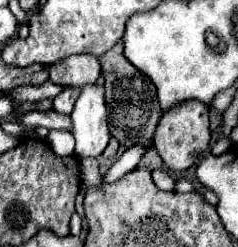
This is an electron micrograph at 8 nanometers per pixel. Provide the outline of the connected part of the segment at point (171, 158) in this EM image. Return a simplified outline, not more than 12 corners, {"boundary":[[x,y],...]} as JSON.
{"boundary":[[186,100],[166,110],[154,148],[182,172],[210,144],[208,106]]}

